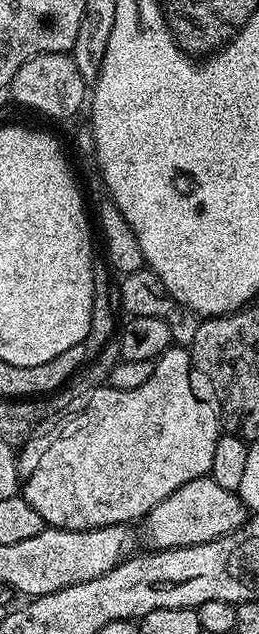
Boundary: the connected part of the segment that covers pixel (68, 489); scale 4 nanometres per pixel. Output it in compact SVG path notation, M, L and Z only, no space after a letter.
M167 348L160 353L154 367L156 369L137 388L128 388L125 392L113 386L95 388L88 393L85 408L68 418L73 420L57 423L19 449L23 498L42 514L47 527L81 532L115 524L131 525L132 520L143 521L151 508L174 494L178 486L209 475L222 425L217 409L199 400L192 389L194 369L189 349Z

